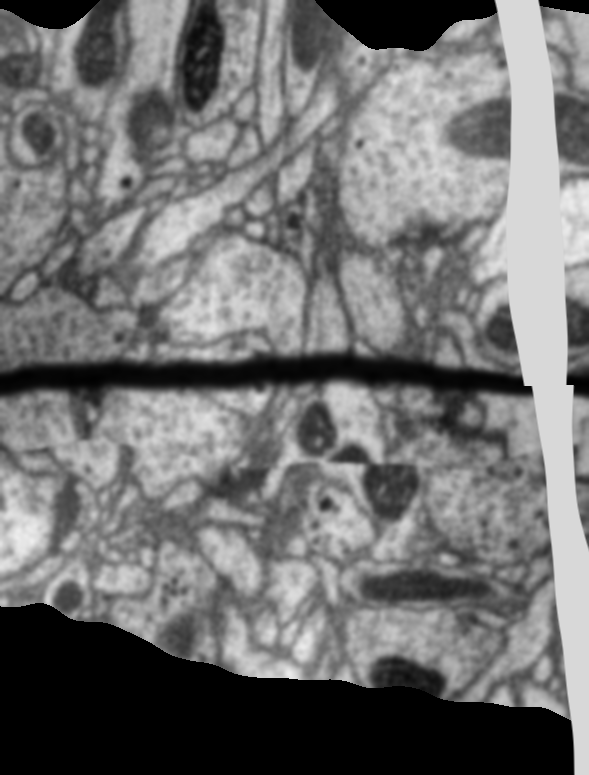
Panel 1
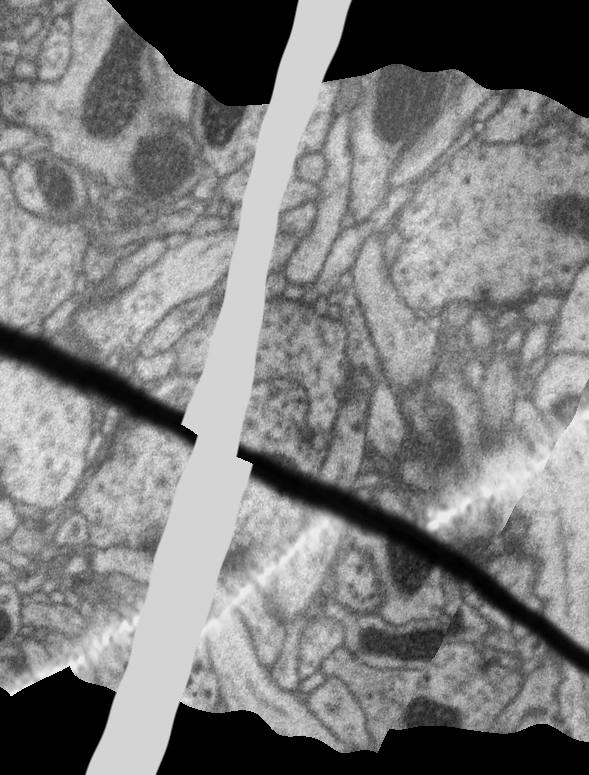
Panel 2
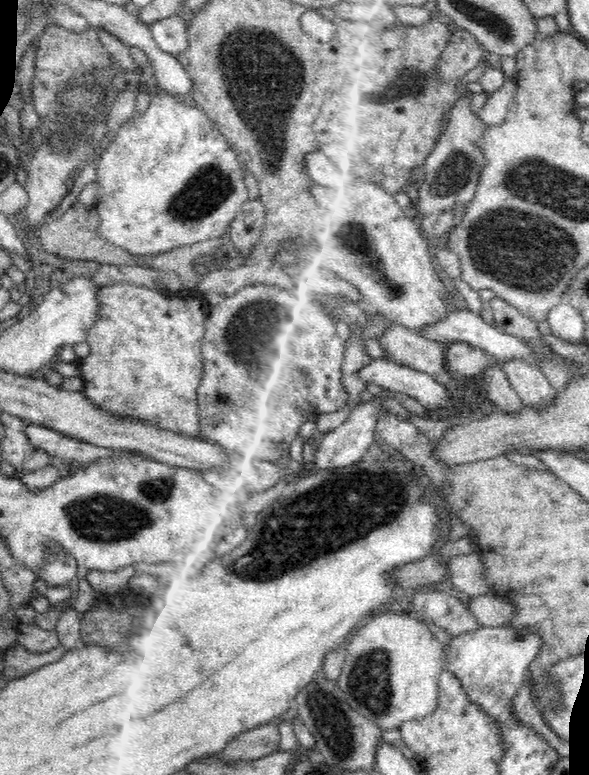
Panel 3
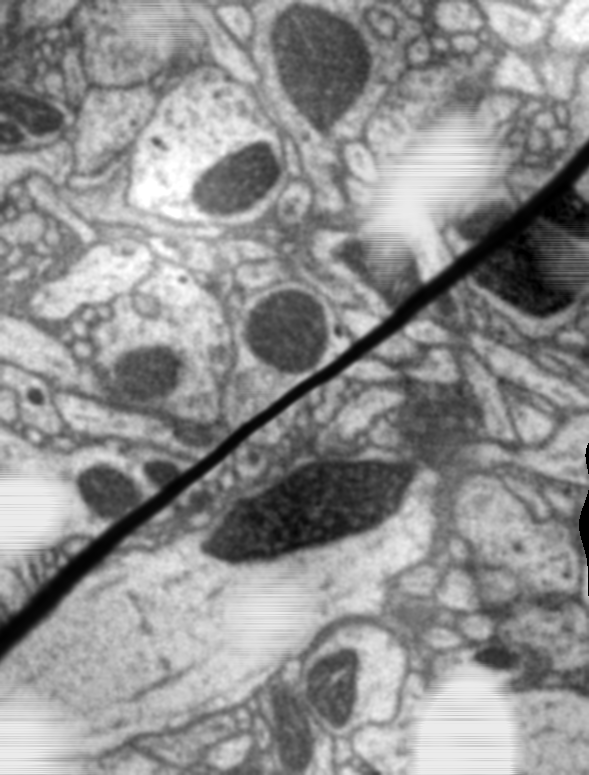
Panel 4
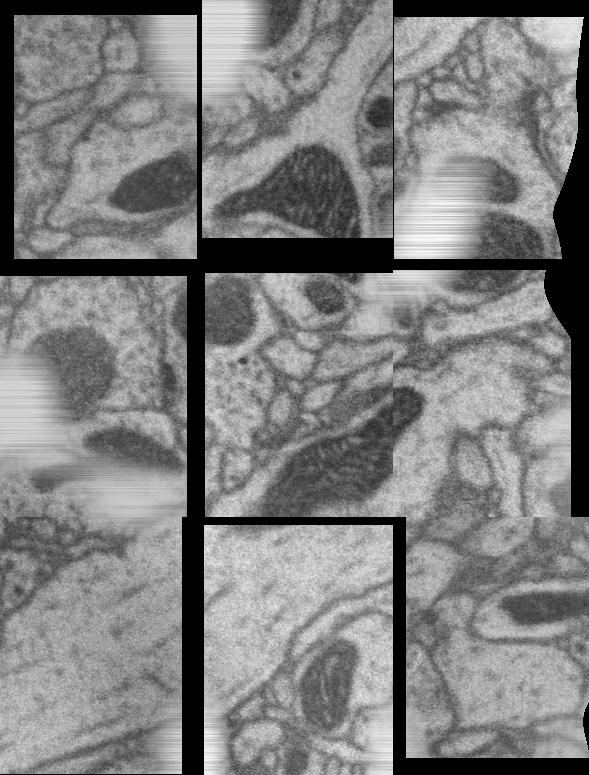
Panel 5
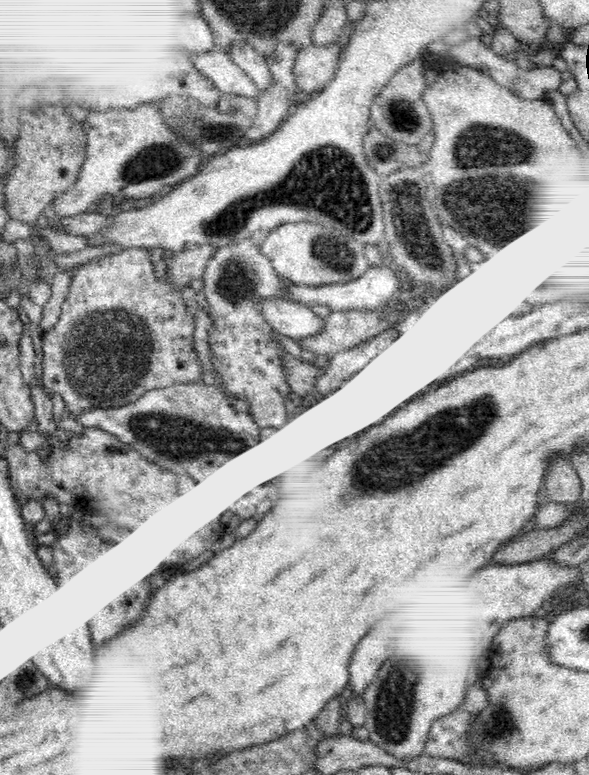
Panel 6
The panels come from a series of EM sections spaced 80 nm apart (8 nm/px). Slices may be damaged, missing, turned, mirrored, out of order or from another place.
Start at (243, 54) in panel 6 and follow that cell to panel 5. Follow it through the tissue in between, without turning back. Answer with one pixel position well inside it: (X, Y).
(265, 87)

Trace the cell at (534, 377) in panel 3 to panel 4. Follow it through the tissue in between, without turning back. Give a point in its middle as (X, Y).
(535, 427)

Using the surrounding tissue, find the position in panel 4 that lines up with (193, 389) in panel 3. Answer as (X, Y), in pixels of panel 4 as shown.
(215, 369)

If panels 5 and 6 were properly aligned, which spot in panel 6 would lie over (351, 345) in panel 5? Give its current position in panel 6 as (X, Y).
(368, 308)

